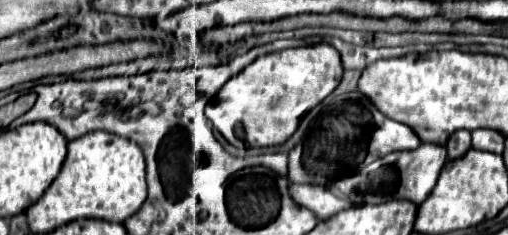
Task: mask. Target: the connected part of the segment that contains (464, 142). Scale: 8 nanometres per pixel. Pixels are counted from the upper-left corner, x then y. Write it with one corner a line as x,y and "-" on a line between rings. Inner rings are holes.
465,130
453,132
453,136
449,136
445,148
447,148
449,160
455,160
457,156
463,156
471,148
471,132
465,132

